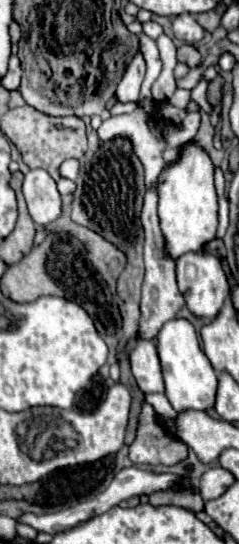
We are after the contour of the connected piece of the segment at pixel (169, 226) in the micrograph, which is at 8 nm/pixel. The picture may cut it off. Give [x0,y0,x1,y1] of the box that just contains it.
[159,142,217,258]

